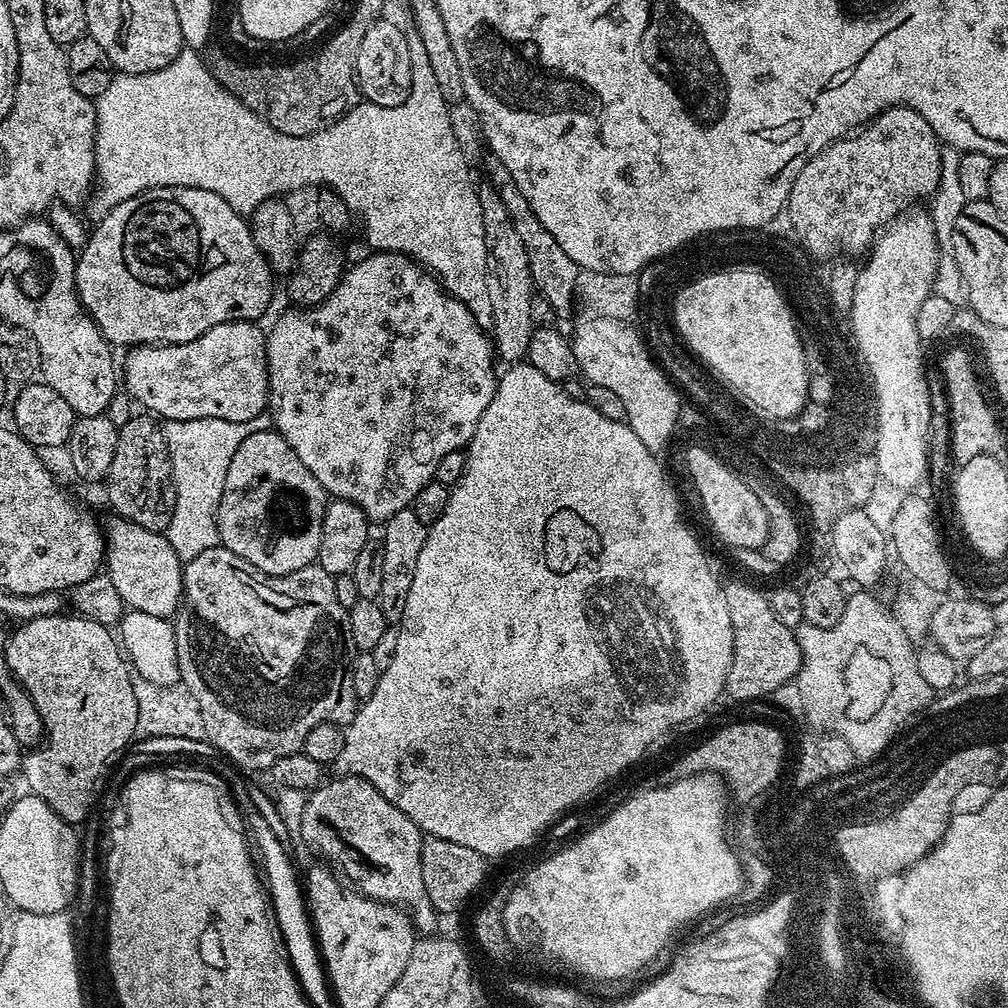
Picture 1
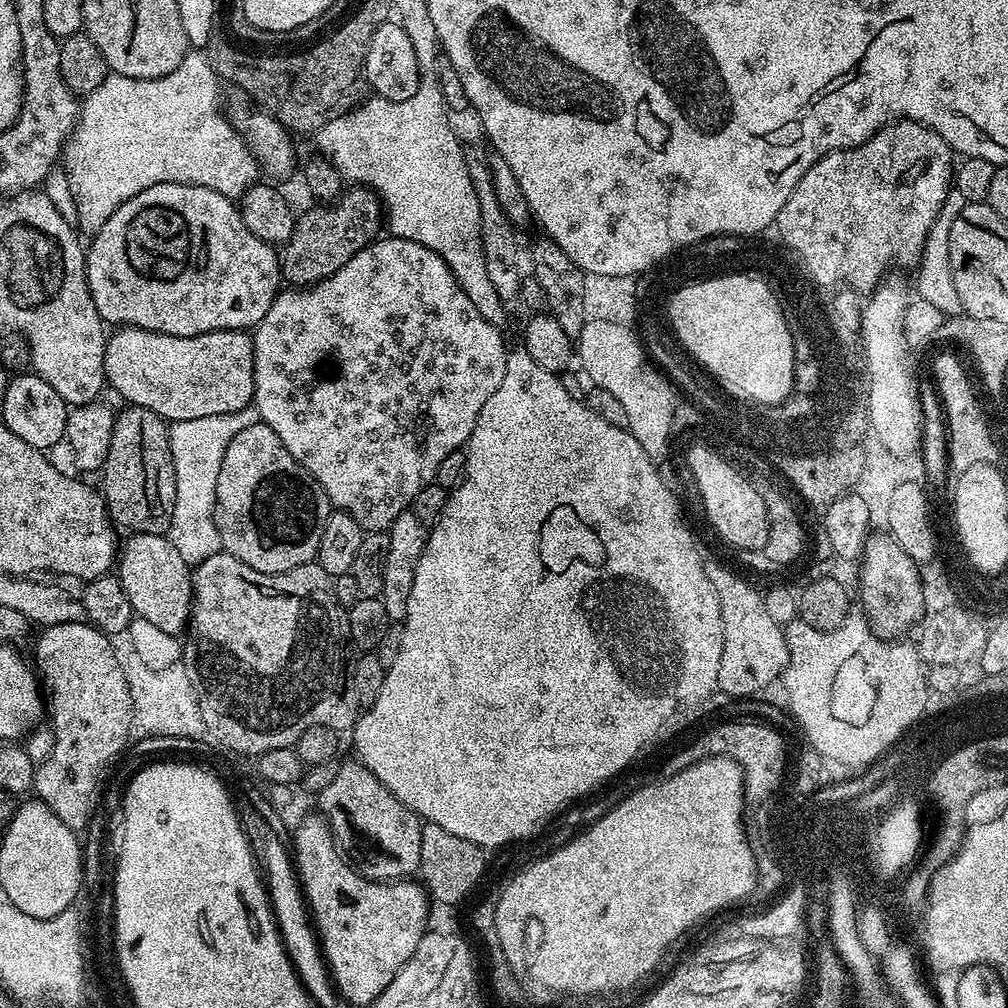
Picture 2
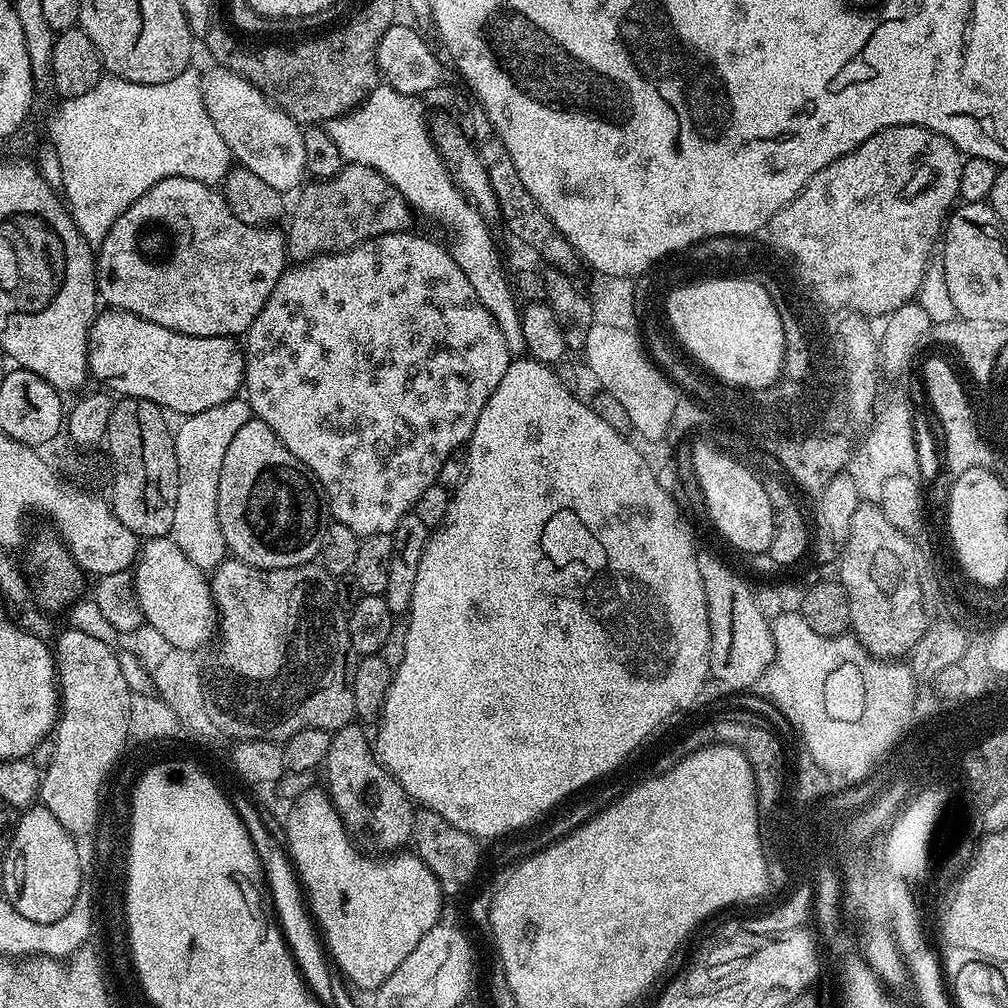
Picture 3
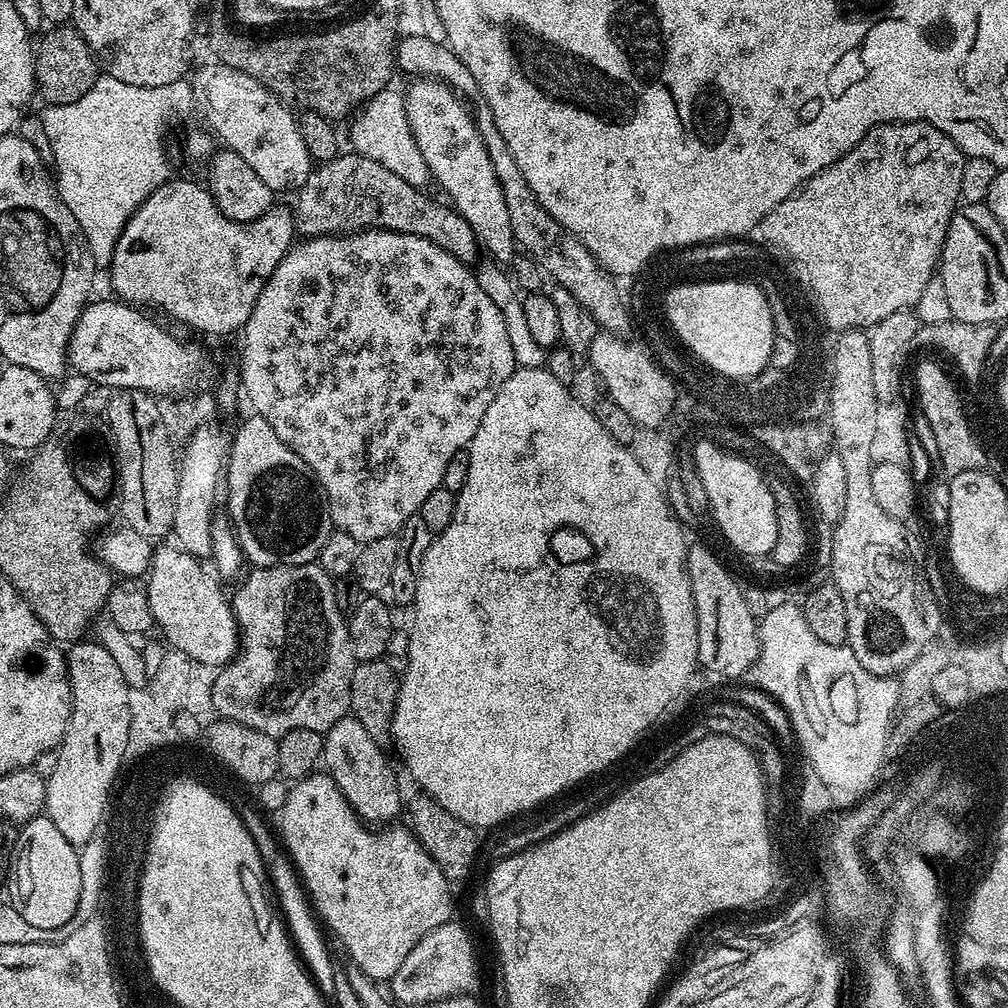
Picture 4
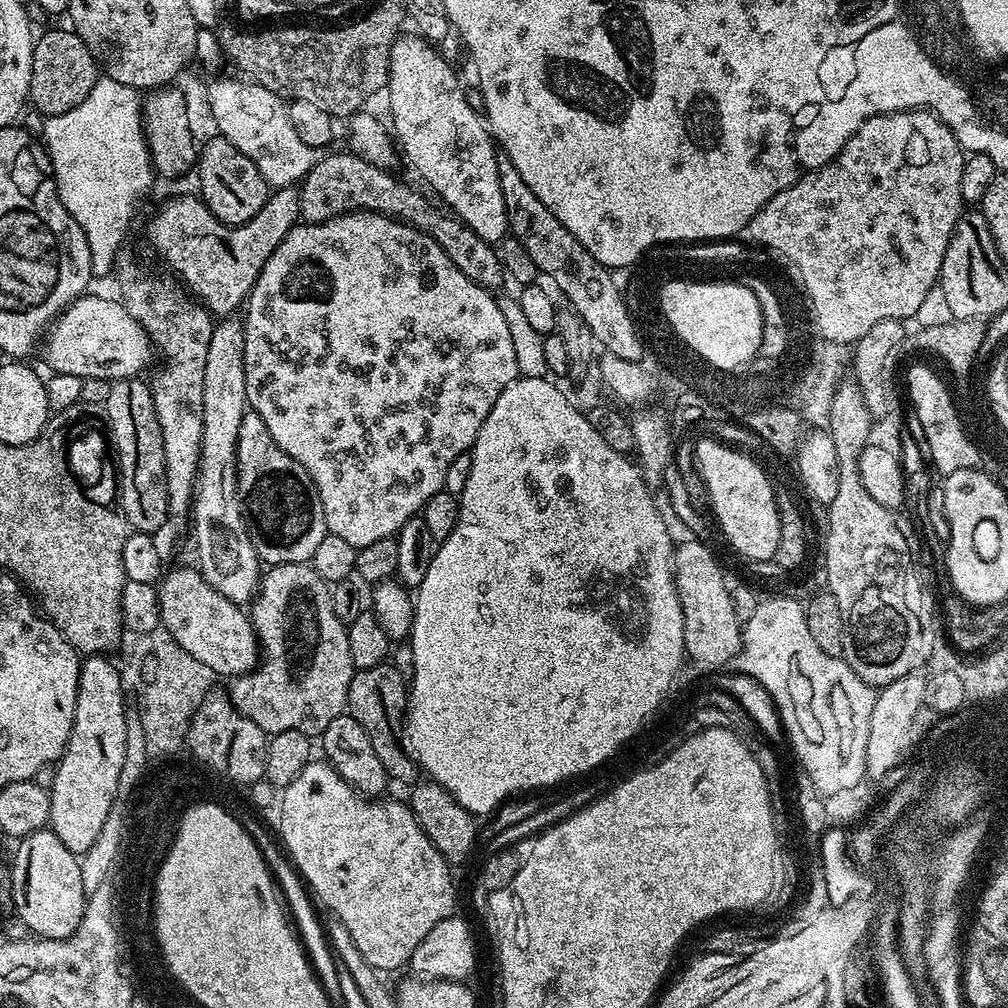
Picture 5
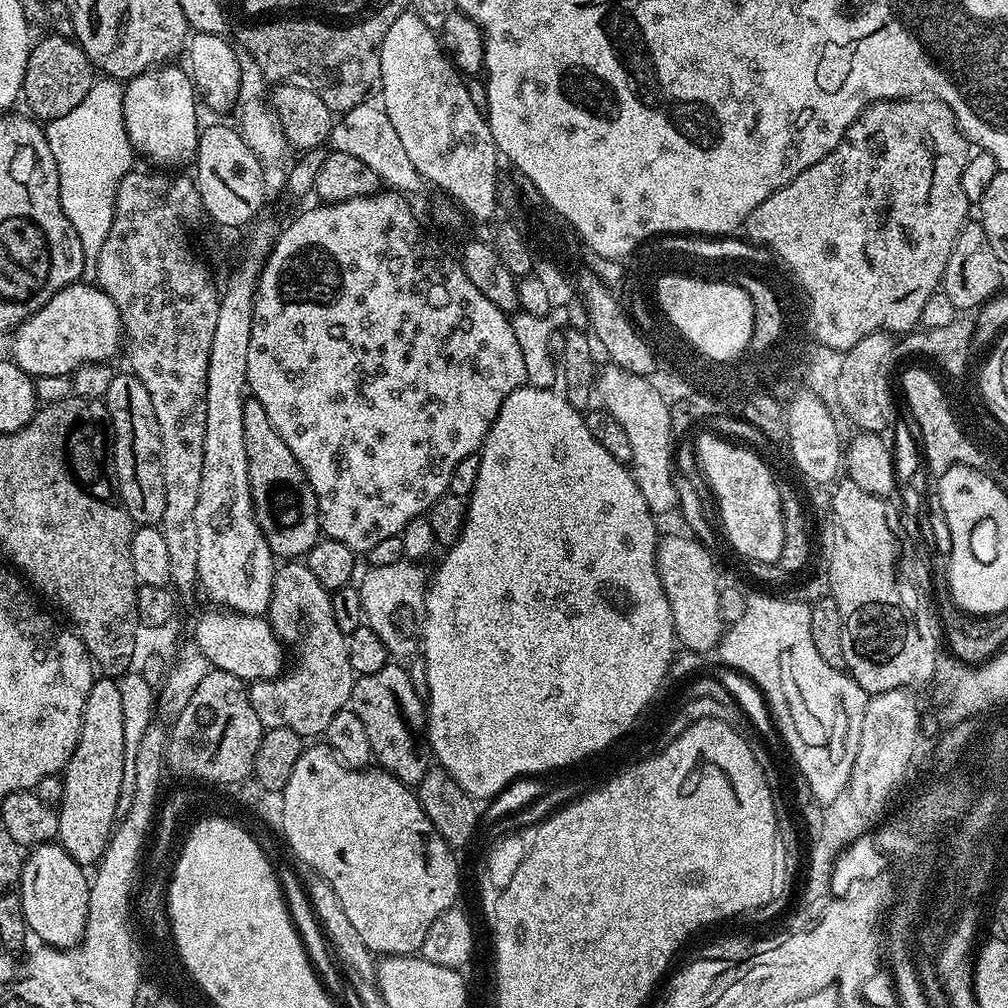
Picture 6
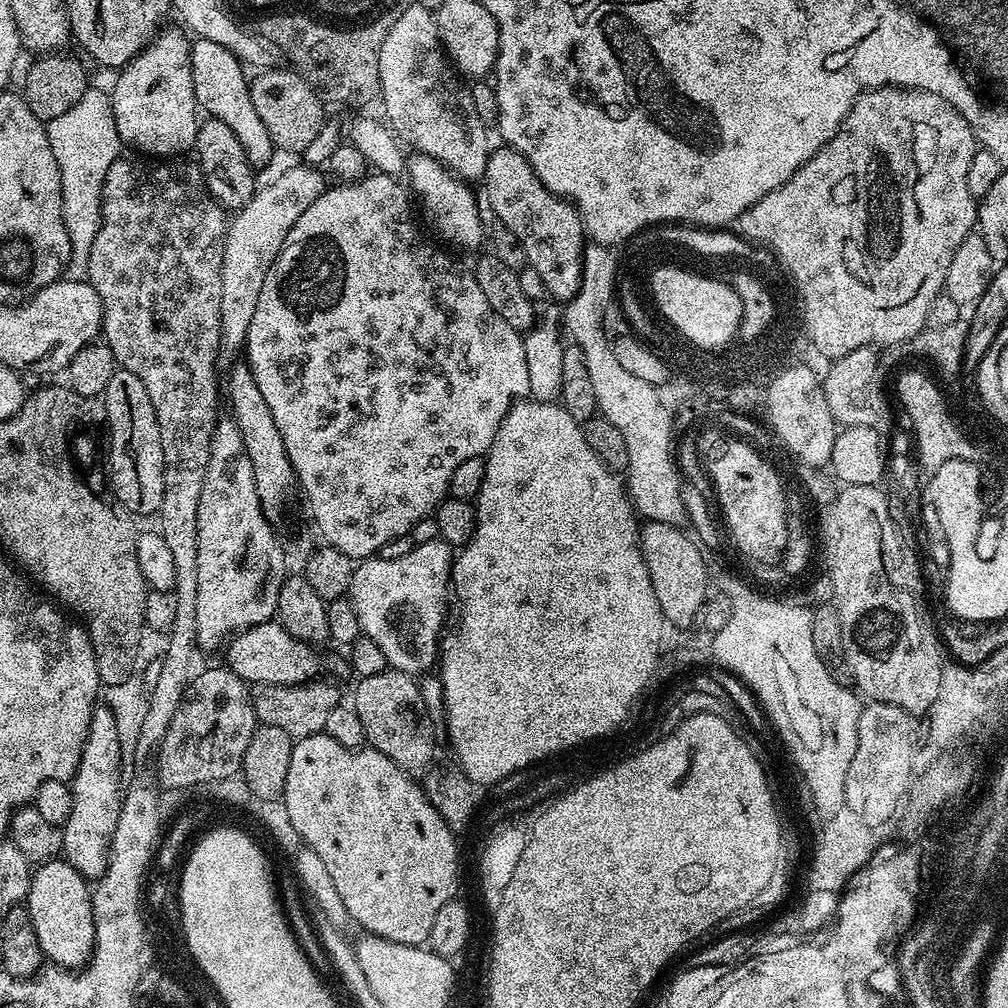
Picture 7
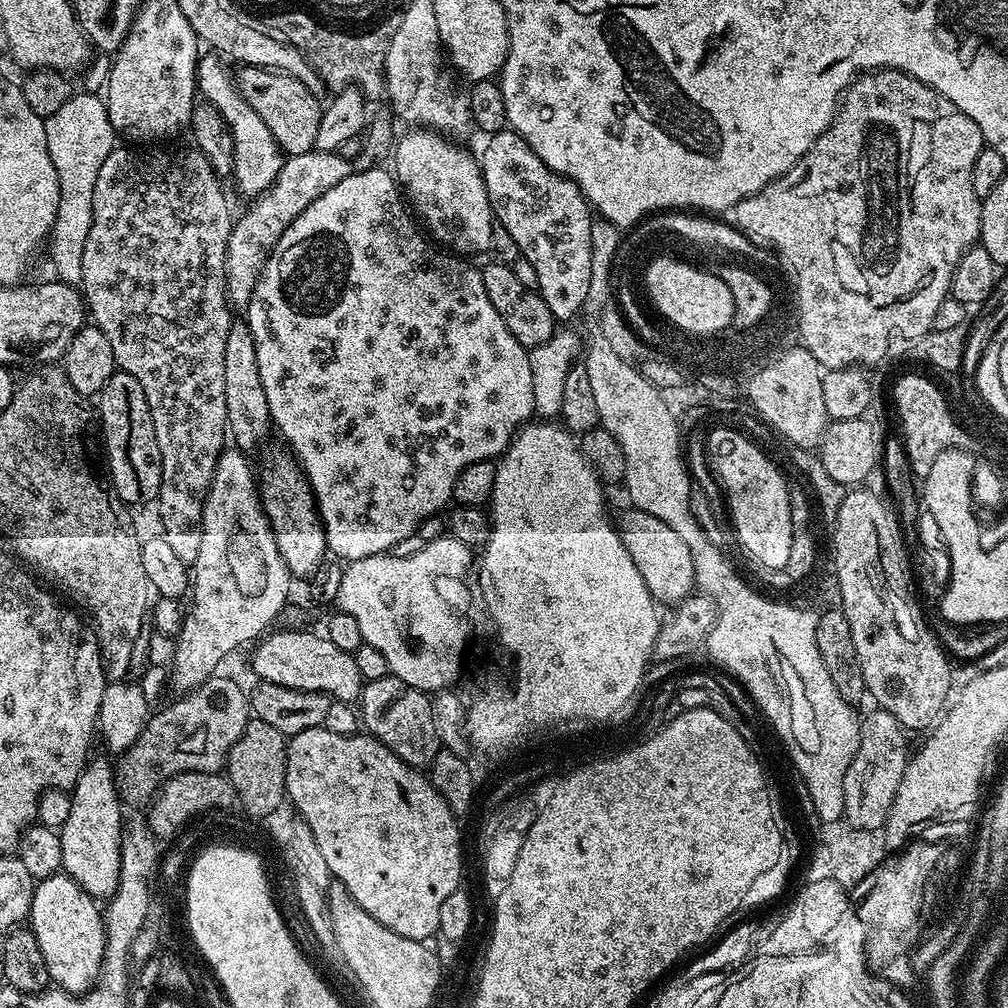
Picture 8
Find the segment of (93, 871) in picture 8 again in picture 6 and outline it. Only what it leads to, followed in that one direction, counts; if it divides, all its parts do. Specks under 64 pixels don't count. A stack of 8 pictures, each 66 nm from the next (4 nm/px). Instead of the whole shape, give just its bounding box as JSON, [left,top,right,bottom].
[58,678,123,866]

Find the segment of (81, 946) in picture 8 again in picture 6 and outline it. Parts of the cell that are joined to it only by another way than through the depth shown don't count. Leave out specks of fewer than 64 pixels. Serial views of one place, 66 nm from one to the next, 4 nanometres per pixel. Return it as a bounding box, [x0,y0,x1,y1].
[18,842,89,950]

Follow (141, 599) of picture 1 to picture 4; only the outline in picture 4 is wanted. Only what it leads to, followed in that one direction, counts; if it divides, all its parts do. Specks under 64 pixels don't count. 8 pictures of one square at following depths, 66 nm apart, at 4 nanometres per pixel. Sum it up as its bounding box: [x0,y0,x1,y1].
[146,546,241,670]

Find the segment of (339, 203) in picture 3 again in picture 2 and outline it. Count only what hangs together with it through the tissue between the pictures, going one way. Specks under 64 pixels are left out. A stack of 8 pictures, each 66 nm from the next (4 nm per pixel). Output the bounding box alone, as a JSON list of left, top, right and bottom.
[279,192,385,288]

